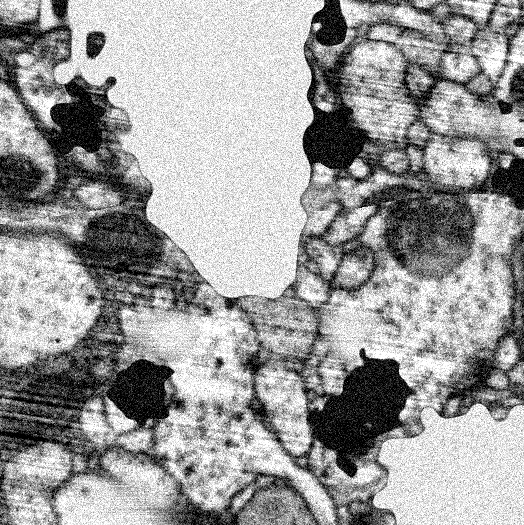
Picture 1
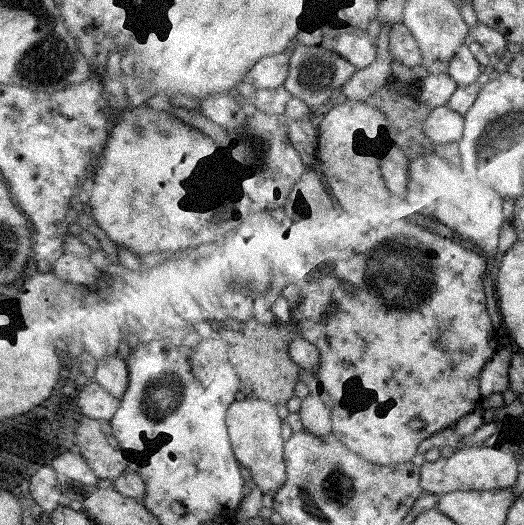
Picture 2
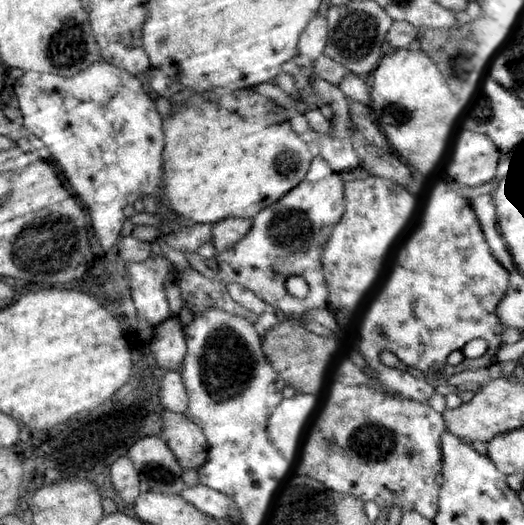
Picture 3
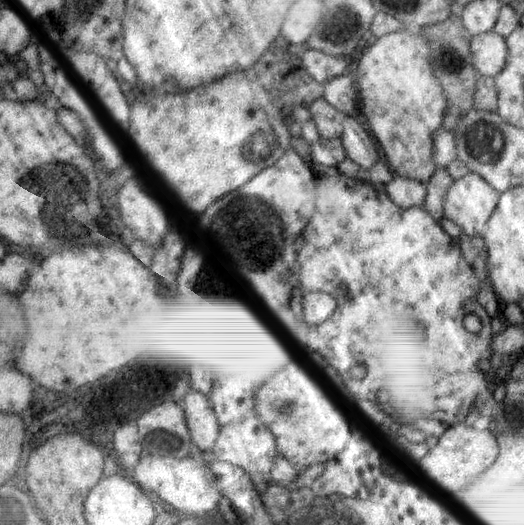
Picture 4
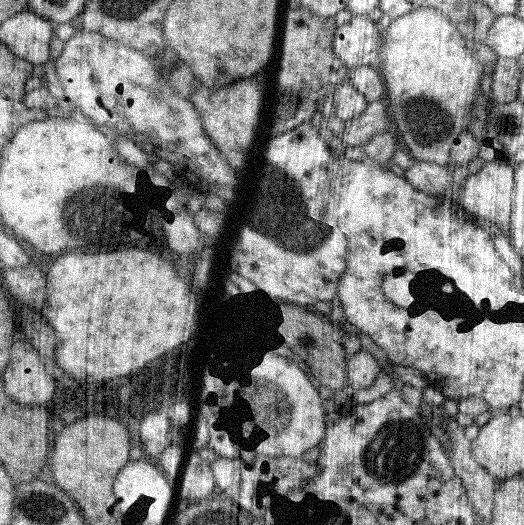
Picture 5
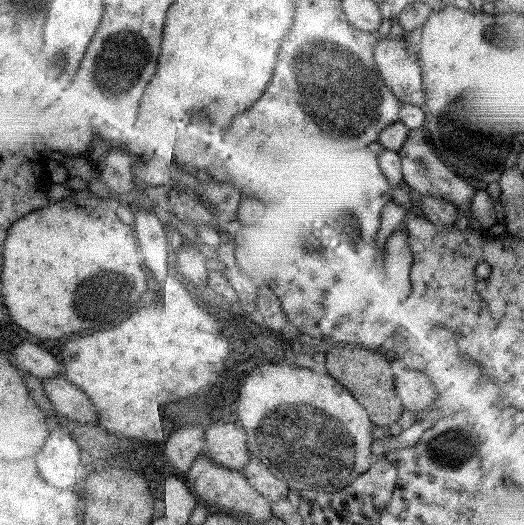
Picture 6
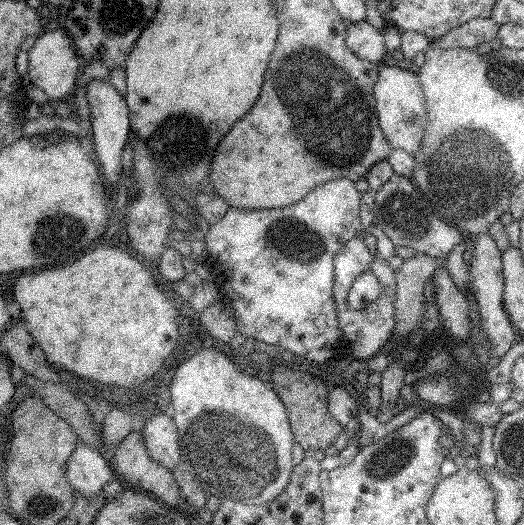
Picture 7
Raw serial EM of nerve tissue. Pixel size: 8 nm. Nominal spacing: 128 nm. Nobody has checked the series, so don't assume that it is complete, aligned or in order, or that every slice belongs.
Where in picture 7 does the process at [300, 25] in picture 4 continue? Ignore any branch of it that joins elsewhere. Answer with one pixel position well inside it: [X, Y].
[368, 42]

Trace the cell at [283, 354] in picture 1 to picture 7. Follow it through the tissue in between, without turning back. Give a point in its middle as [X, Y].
[315, 426]

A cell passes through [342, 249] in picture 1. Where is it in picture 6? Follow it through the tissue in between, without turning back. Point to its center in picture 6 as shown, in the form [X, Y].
[501, 321]

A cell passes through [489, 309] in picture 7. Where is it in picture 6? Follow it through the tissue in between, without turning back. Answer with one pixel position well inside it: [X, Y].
[516, 192]

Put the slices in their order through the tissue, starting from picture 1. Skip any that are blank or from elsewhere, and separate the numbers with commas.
1, 2, 3, 4, 5, 6, 7

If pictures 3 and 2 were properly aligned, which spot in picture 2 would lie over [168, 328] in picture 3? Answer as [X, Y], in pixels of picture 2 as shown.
[110, 337]

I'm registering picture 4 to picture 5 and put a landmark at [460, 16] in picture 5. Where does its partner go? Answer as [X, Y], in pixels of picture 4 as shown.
[445, 29]

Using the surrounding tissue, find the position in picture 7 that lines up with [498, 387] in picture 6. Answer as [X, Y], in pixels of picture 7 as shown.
[438, 432]

